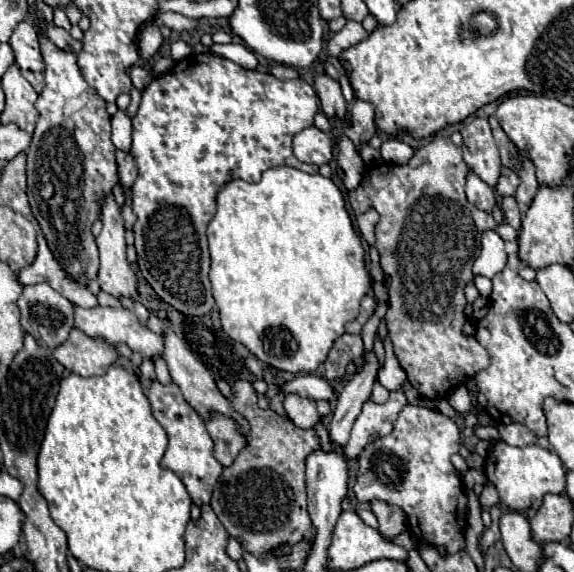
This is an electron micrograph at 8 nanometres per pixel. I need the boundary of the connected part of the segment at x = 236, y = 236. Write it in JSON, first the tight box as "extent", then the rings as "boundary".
{"extent":[207,166,371,374],"boundary":[[[279,166],[279,168],[265,170],[263,178],[253,184],[245,180],[227,182],[217,196],[217,214],[207,226],[207,242],[209,242],[209,254],[211,254],[209,280],[213,286],[213,298],[221,316],[223,330],[227,332],[227,336],[241,342],[249,352],[253,352],[261,362],[275,366],[279,370],[291,372],[291,374],[303,374],[303,372],[313,374],[323,364],[323,360],[327,358],[327,352],[331,350],[331,344],[335,342],[337,336],[345,334],[345,324],[357,318],[359,302],[371,290],[371,276],[365,270],[365,250],[363,250],[361,238],[353,230],[343,194],[333,184],[331,178],[325,178],[321,174],[305,174],[289,166]]]}

